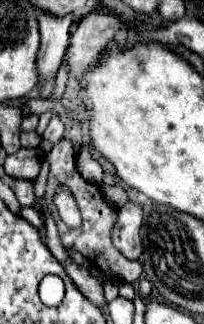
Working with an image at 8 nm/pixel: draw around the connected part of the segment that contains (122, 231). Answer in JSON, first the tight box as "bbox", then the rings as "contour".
{"bbox":[113,203,143,259],"contour":[[[125,203],[119,209],[117,225],[113,229],[113,245],[127,257],[127,259],[139,259],[143,252],[141,240],[141,227],[143,225],[143,209],[139,203]]]}

